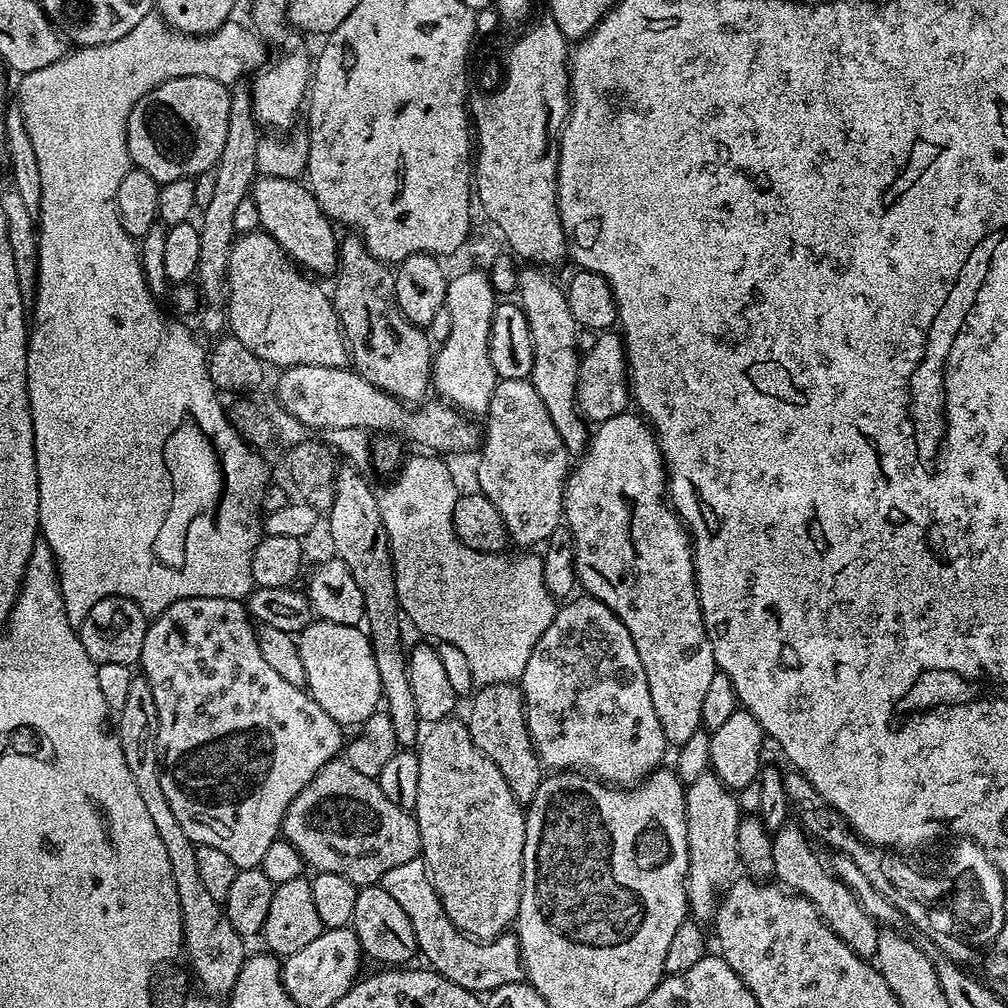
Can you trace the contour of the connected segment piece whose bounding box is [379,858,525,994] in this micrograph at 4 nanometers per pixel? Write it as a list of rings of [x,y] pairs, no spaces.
[[[423,859],[402,862],[402,866],[394,866],[394,870],[386,870],[379,882],[380,887],[402,906],[406,918],[410,918],[410,926],[414,926],[414,938],[419,955],[425,956],[427,967],[445,976],[450,982],[462,986],[467,992],[487,994],[498,986],[519,984],[525,979],[520,959],[520,941],[515,935],[496,936],[493,940],[483,942],[473,940],[458,931],[454,922],[446,914],[442,902],[432,885],[432,877],[424,866]]]

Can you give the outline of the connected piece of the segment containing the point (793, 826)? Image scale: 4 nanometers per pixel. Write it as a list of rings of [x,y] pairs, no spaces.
[[[795,822],[784,824],[775,829],[772,837],[772,876],[787,891],[804,896],[818,910],[821,918],[828,923],[828,928],[854,950],[854,954],[865,958],[875,957],[878,950],[878,938],[881,929],[863,910],[863,906],[856,901],[855,895],[839,877],[833,875],[831,867],[820,861],[818,853],[812,849],[813,841],[809,839],[803,828]]]

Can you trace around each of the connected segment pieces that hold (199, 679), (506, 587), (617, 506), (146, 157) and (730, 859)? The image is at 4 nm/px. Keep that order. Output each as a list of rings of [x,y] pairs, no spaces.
[[[186,598],[174,602],[165,612],[160,613],[148,625],[148,633],[146,634],[146,642],[142,646],[142,654],[140,655],[139,667],[142,674],[150,682],[150,690],[154,690],[154,706],[156,707],[156,753],[160,759],[160,785],[162,786],[162,794],[166,794],[166,802],[170,802],[170,810],[174,810],[174,818],[178,818],[178,823],[182,825],[182,830],[186,830],[186,834],[192,839],[193,844],[199,846],[214,846],[214,850],[222,850],[222,854],[226,854],[230,858],[230,862],[234,862],[234,866],[239,869],[259,868],[266,849],[269,848],[270,842],[274,842],[282,832],[284,823],[284,815],[290,806],[290,802],[294,802],[294,798],[298,798],[298,794],[308,785],[314,778],[314,774],[318,774],[318,770],[322,766],[326,766],[326,762],[337,759],[341,755],[342,749],[346,744],[346,736],[343,736],[342,725],[334,722],[334,718],[330,718],[330,714],[326,714],[326,710],[322,710],[322,706],[318,706],[318,702],[314,702],[304,688],[298,686],[290,686],[290,682],[285,682],[275,670],[266,662],[266,658],[262,658],[262,650],[258,650],[258,638],[256,637],[256,628],[251,616],[248,615],[248,609],[239,600],[231,600],[230,598]]]
[[[436,454],[420,455],[424,456],[412,456],[409,460],[407,457],[401,463],[400,471],[395,473],[394,479],[391,481],[393,484],[384,493],[381,491],[378,496],[382,522],[386,526],[386,534],[388,535],[390,550],[392,551],[394,582],[396,583],[396,593],[398,594],[401,613],[406,617],[407,623],[409,620],[418,631],[425,632],[428,636],[437,636],[437,641],[458,646],[458,650],[462,650],[462,654],[466,654],[466,662],[470,662],[470,674],[472,675],[473,685],[510,684],[519,681],[520,676],[526,670],[526,662],[530,662],[530,650],[534,650],[534,646],[538,646],[538,638],[542,638],[542,634],[546,634],[550,622],[554,622],[558,607],[556,597],[550,594],[550,590],[546,590],[543,559],[536,554],[508,556],[509,554],[480,553],[478,550],[464,545],[456,537],[454,522],[452,521],[458,490],[456,490],[456,480],[452,477],[452,472],[448,469],[447,462],[444,461],[447,459],[441,458]]]
[[[626,410],[595,425],[586,451],[577,460],[580,461],[577,464],[575,461],[564,486],[563,523],[574,538],[579,587],[598,602],[610,606],[626,630],[630,630],[634,650],[638,650],[642,670],[646,670],[654,714],[662,722],[664,739],[669,745],[682,745],[702,728],[702,698],[706,698],[710,678],[714,678],[718,669],[696,589],[693,539],[666,495],[668,482],[660,441],[643,416]]]
[[[183,76],[159,84],[149,96],[144,96],[128,115],[128,157],[160,185],[195,178],[215,169],[226,142],[226,122],[230,122],[230,88],[214,78]]]
[[[707,770],[687,785],[684,814],[688,843],[688,910],[697,921],[711,921],[724,889],[738,872],[738,826],[742,819],[740,802],[733,789],[727,788],[711,770]]]

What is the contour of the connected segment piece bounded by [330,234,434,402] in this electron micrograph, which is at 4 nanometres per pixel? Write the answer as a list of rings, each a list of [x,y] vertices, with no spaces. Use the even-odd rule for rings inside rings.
[[[348,234],[338,244],[338,271],[335,273],[336,285],[330,288],[332,305],[338,314],[338,322],[348,343],[350,364],[354,371],[366,382],[378,386],[386,394],[397,396],[405,402],[420,402],[430,392],[432,383],[432,362],[434,344],[429,333],[418,325],[410,323],[402,314],[396,301],[396,274],[384,261],[374,258],[359,234]]]

